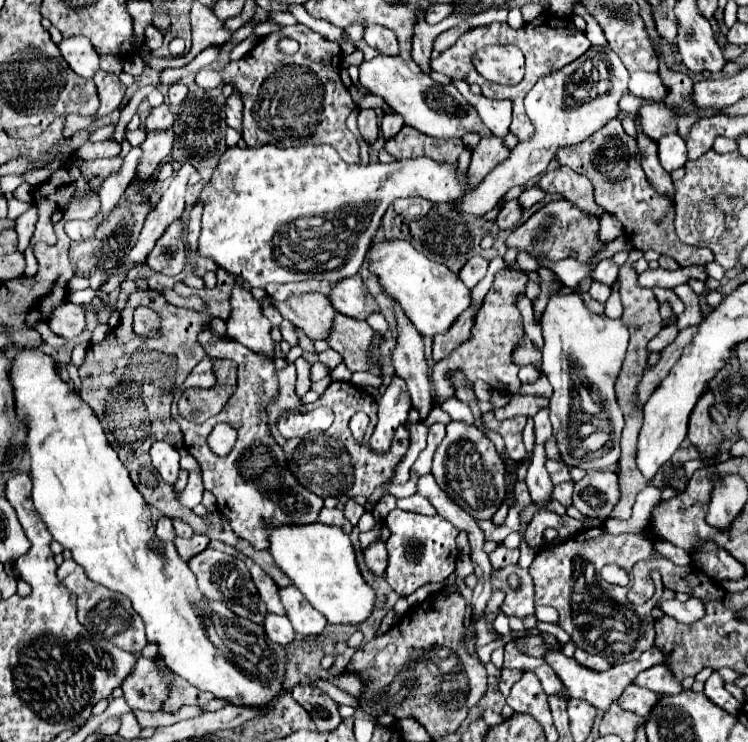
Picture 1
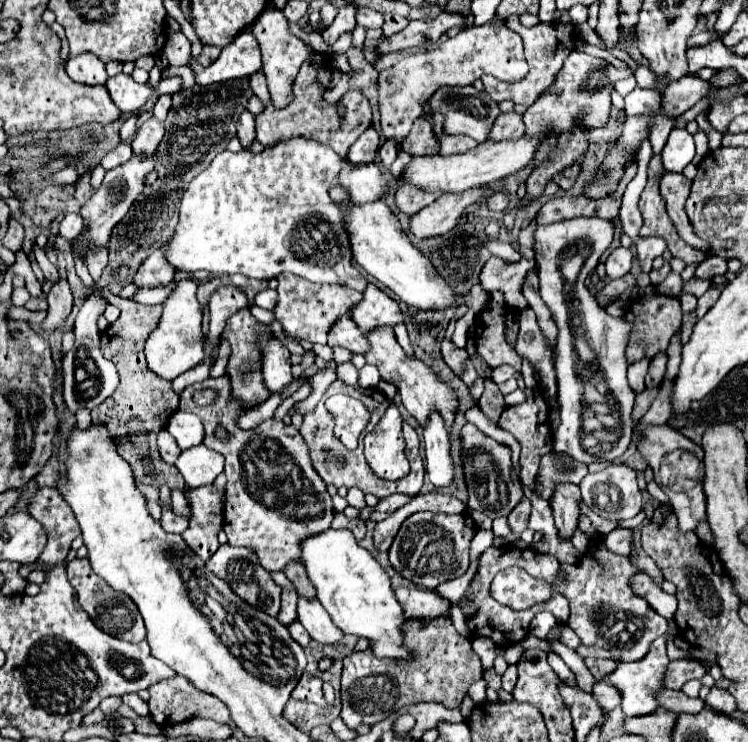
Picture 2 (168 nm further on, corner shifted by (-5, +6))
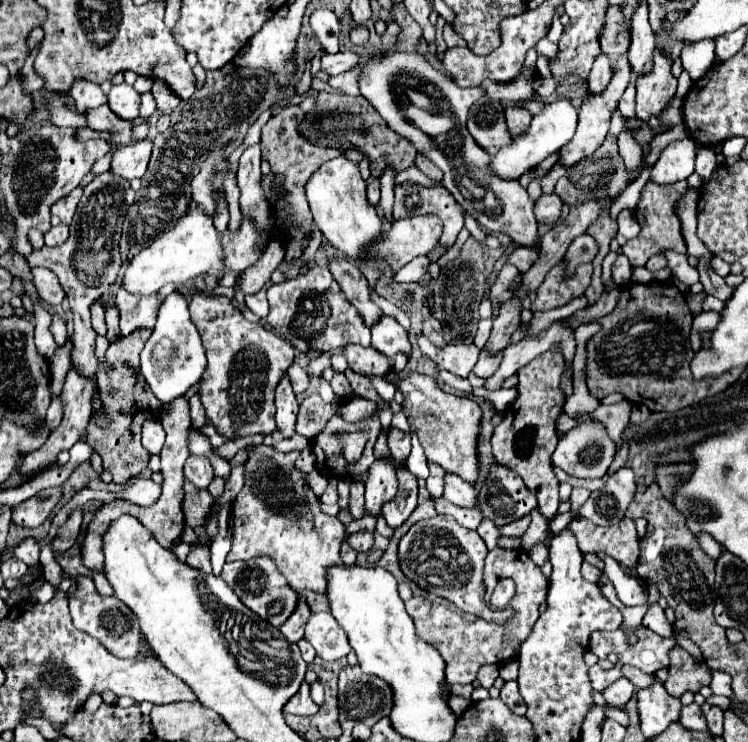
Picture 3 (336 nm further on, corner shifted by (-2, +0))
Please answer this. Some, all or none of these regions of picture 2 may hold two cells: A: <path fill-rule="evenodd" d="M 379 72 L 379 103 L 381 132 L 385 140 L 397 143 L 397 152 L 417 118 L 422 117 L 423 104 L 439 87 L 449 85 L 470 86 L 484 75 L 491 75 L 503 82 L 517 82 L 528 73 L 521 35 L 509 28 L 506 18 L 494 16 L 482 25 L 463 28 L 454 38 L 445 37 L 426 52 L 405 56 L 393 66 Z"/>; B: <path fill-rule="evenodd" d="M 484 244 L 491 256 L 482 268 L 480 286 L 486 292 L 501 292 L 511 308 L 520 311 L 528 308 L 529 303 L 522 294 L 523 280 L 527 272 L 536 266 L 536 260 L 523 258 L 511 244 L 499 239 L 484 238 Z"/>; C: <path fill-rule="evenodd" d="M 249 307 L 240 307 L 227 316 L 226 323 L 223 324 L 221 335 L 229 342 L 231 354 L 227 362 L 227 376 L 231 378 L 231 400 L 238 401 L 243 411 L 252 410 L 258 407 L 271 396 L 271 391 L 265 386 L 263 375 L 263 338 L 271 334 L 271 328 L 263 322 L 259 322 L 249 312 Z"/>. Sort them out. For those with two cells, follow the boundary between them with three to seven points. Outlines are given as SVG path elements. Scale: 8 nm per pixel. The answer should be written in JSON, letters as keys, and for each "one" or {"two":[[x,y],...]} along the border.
{"A":"one","B":{"two":[[491,255],[497,255],[508,261],[517,261],[521,256]]},"C":"one"}

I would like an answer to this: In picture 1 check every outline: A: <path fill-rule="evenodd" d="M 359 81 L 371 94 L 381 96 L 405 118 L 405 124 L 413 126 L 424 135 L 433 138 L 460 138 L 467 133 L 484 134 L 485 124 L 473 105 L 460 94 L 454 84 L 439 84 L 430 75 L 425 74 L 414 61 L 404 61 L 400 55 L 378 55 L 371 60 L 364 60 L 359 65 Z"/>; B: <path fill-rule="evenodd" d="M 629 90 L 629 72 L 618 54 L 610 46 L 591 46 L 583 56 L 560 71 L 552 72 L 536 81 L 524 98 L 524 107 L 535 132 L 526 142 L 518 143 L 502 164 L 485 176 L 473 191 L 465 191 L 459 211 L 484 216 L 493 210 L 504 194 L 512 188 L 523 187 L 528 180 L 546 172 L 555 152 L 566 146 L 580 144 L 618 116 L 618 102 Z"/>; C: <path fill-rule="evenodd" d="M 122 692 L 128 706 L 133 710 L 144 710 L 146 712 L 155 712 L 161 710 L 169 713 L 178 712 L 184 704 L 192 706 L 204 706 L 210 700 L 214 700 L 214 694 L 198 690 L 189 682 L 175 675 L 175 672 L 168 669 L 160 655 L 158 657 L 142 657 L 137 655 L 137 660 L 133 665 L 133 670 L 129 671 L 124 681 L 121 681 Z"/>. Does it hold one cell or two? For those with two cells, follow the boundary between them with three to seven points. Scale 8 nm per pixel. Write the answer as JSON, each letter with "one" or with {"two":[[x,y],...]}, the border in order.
{"A":"one","B":"one","C":{"two":[[155,657],[156,666],[169,678],[166,695],[159,709]]}}

